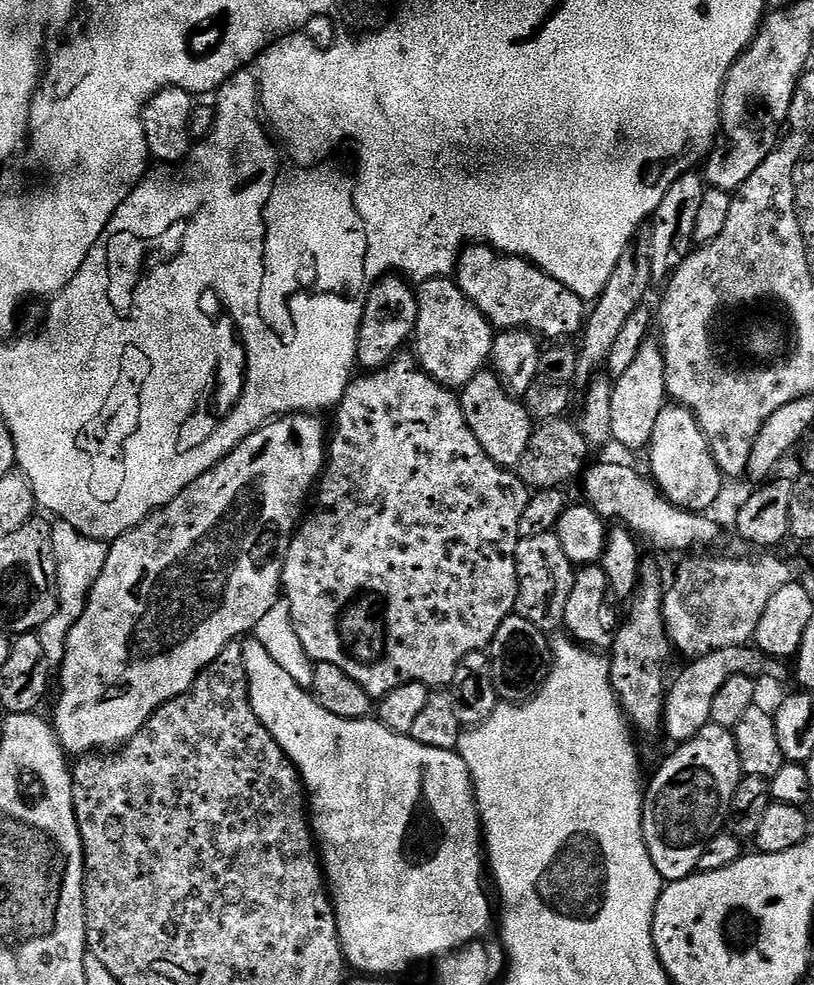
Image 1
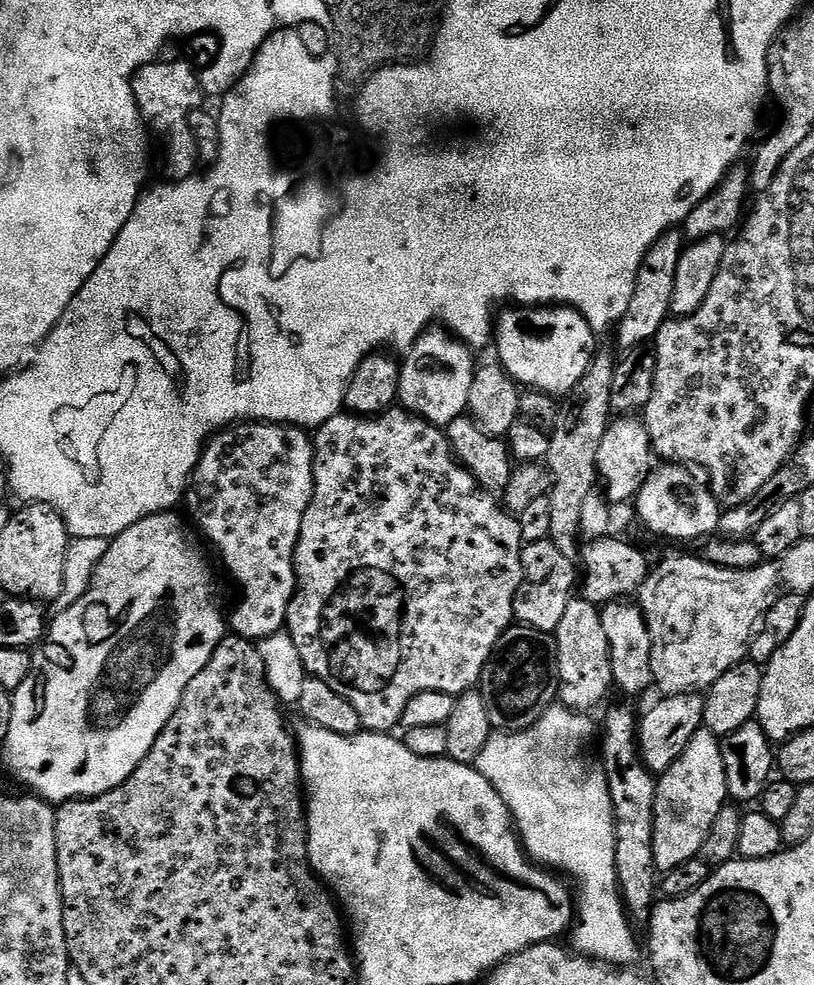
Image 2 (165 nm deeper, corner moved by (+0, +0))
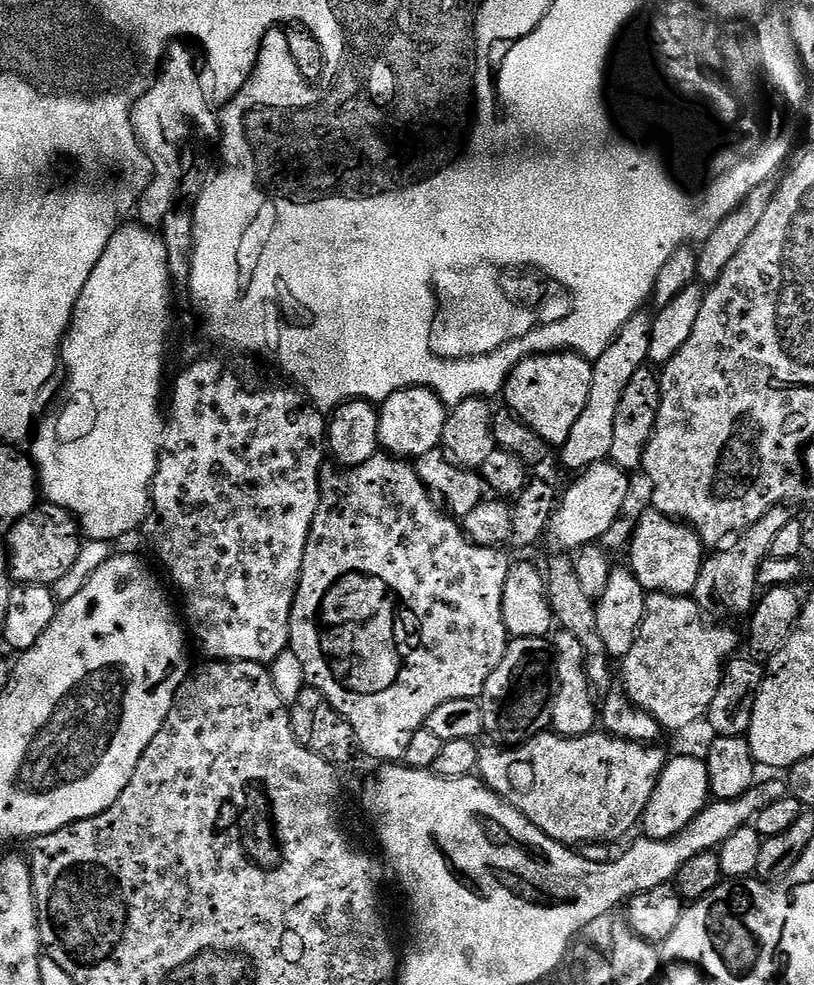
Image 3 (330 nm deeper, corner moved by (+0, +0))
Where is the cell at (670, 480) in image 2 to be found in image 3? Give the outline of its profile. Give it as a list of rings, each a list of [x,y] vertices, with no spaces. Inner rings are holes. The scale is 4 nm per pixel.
[[[655,510],[647,511],[641,514],[640,521],[635,521],[630,541],[633,574],[645,593],[665,592],[671,596],[691,597],[706,559],[705,545],[687,523],[661,516]]]

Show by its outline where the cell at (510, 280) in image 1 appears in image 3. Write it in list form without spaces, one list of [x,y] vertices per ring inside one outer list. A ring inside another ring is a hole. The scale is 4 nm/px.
[[[549,352],[527,356],[512,368],[502,389],[507,411],[512,412],[549,446],[559,446],[570,438],[570,430],[590,398],[593,361],[577,352]]]

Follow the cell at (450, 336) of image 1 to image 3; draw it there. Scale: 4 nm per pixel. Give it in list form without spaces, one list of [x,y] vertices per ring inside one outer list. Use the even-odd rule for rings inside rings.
[[[404,388],[390,394],[378,408],[378,438],[385,453],[397,458],[415,458],[440,448],[442,430],[448,421],[449,409],[431,388]]]

